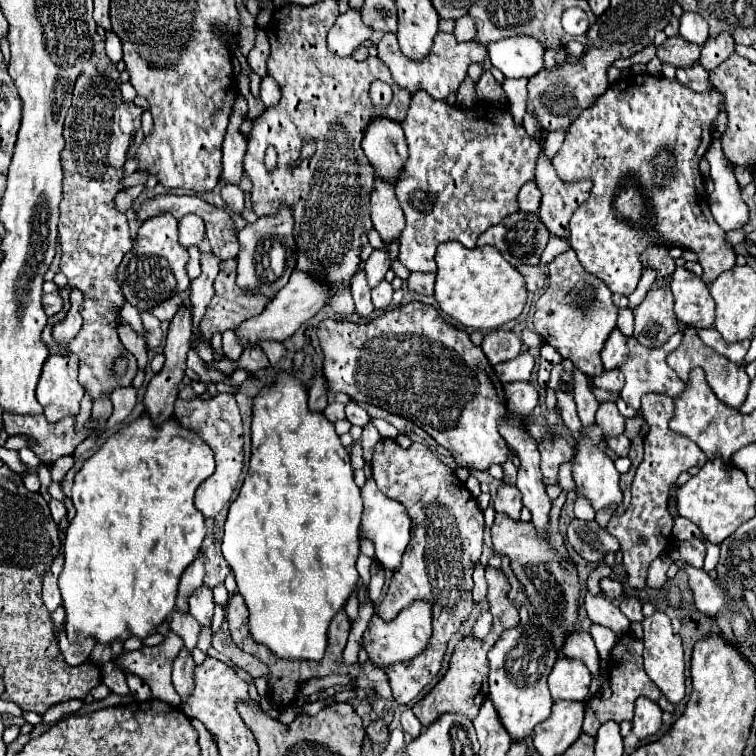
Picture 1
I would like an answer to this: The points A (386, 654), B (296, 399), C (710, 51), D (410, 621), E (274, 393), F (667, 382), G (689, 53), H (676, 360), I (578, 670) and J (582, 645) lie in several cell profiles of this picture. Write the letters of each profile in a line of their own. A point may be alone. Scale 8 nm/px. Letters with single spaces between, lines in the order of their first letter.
A D
B E
C
F
G
H
I
J

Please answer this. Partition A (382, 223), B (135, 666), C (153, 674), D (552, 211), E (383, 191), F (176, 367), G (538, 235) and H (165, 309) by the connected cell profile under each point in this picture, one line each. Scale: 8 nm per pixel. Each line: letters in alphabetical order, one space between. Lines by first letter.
A E
B C
D
F
G
H

